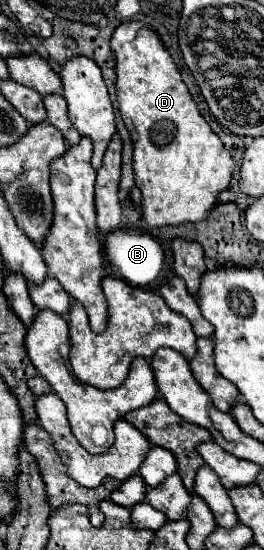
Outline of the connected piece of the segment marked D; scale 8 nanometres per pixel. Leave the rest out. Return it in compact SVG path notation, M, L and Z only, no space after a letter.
M126 21L114 31L110 47L118 71L118 109L134 141L134 181L142 191L146 223L164 227L206 219L218 195L230 185L234 171L230 151L200 115L154 29L142 21Z

